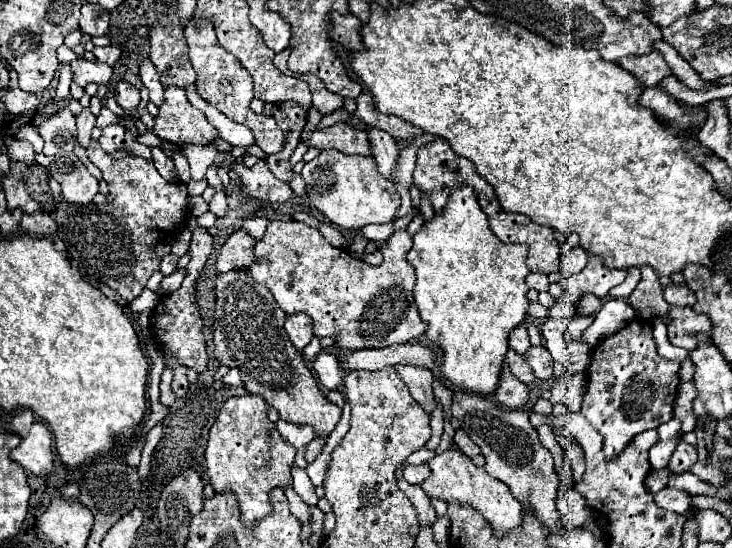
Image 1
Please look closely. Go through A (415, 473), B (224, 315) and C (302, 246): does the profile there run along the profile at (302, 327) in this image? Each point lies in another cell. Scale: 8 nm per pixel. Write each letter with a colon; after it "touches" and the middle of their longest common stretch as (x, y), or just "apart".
A: apart
B: touches (288, 336)
C: touches (307, 315)

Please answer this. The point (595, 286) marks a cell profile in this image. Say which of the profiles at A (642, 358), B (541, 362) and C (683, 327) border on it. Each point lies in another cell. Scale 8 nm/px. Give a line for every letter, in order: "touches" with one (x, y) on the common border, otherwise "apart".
A: apart
B: apart
C: apart

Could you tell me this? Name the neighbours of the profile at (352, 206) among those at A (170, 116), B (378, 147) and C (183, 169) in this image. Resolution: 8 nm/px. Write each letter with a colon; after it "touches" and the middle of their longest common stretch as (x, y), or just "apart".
A: apart
B: touches (379, 170)
C: apart

